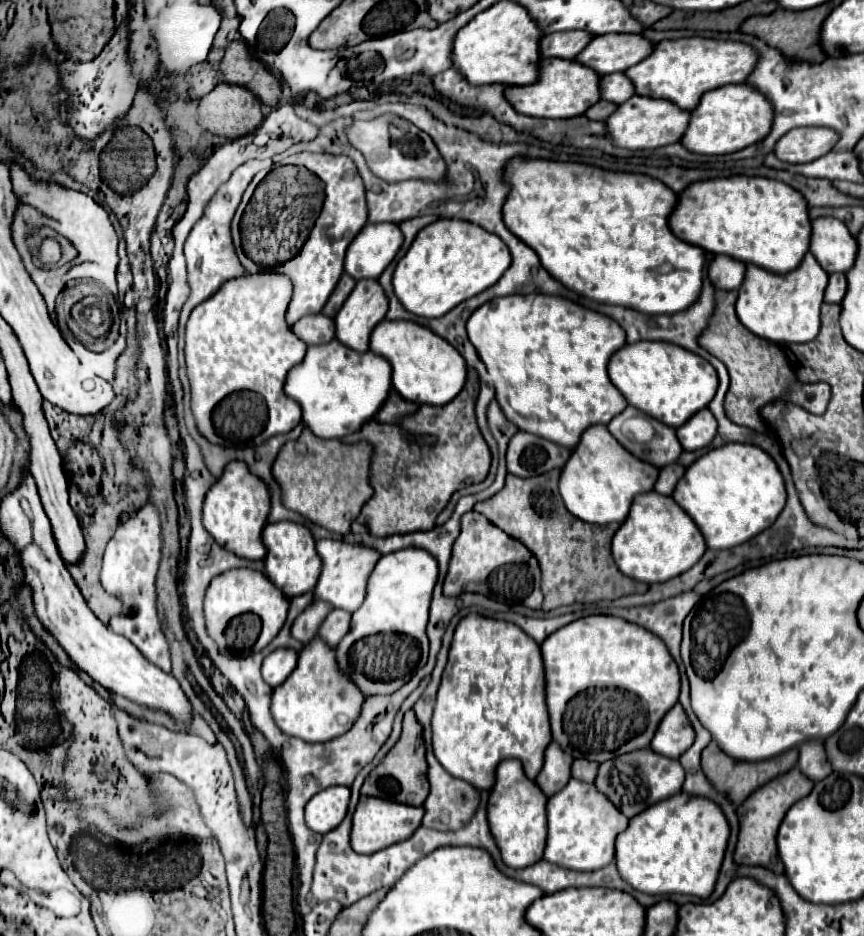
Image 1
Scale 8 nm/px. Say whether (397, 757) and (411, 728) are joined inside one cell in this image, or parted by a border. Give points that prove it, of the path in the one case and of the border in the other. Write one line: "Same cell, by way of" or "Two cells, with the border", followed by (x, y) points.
Same cell, by way of (406, 743)

